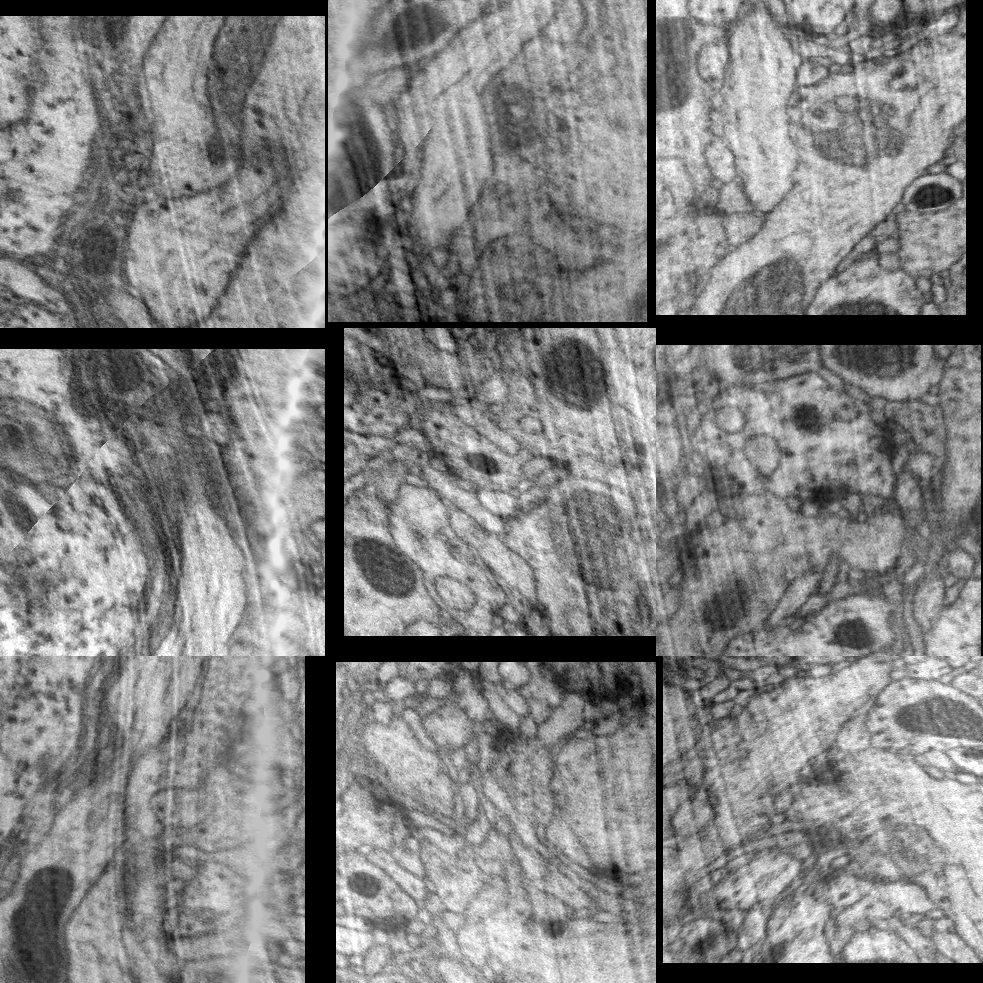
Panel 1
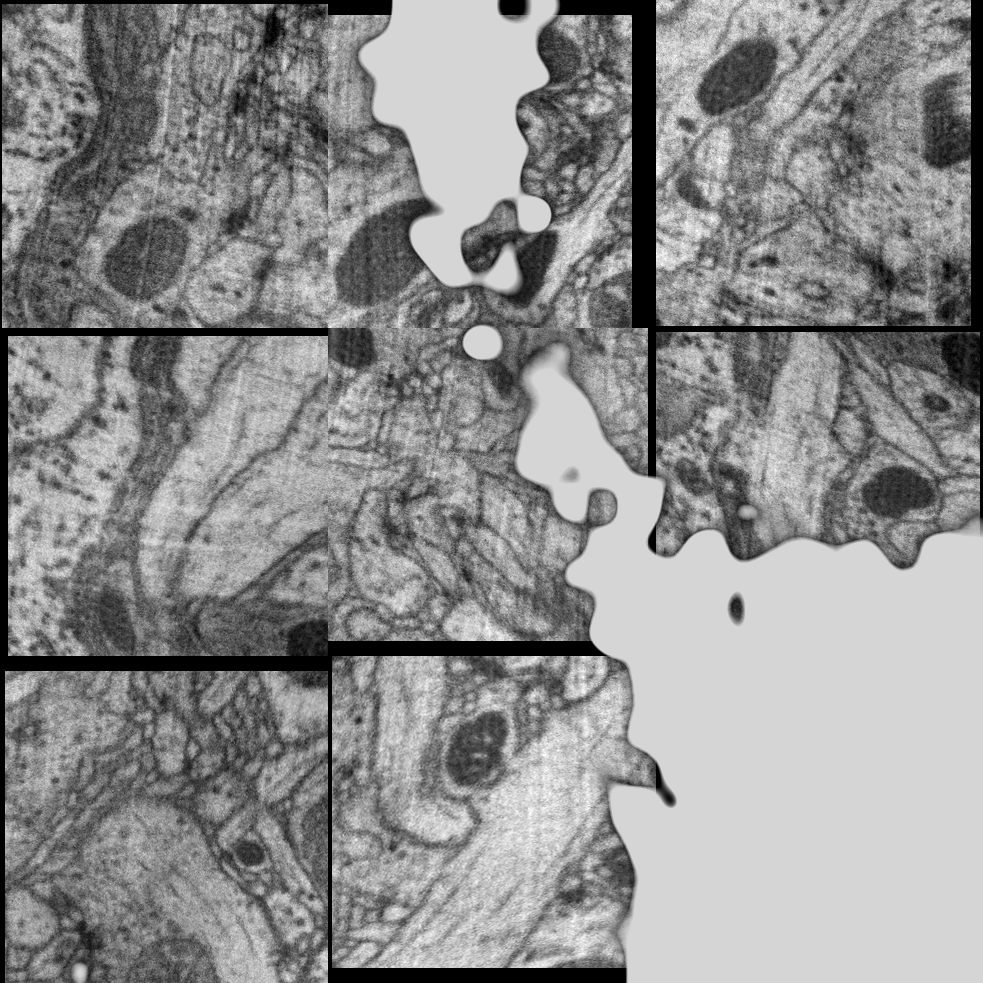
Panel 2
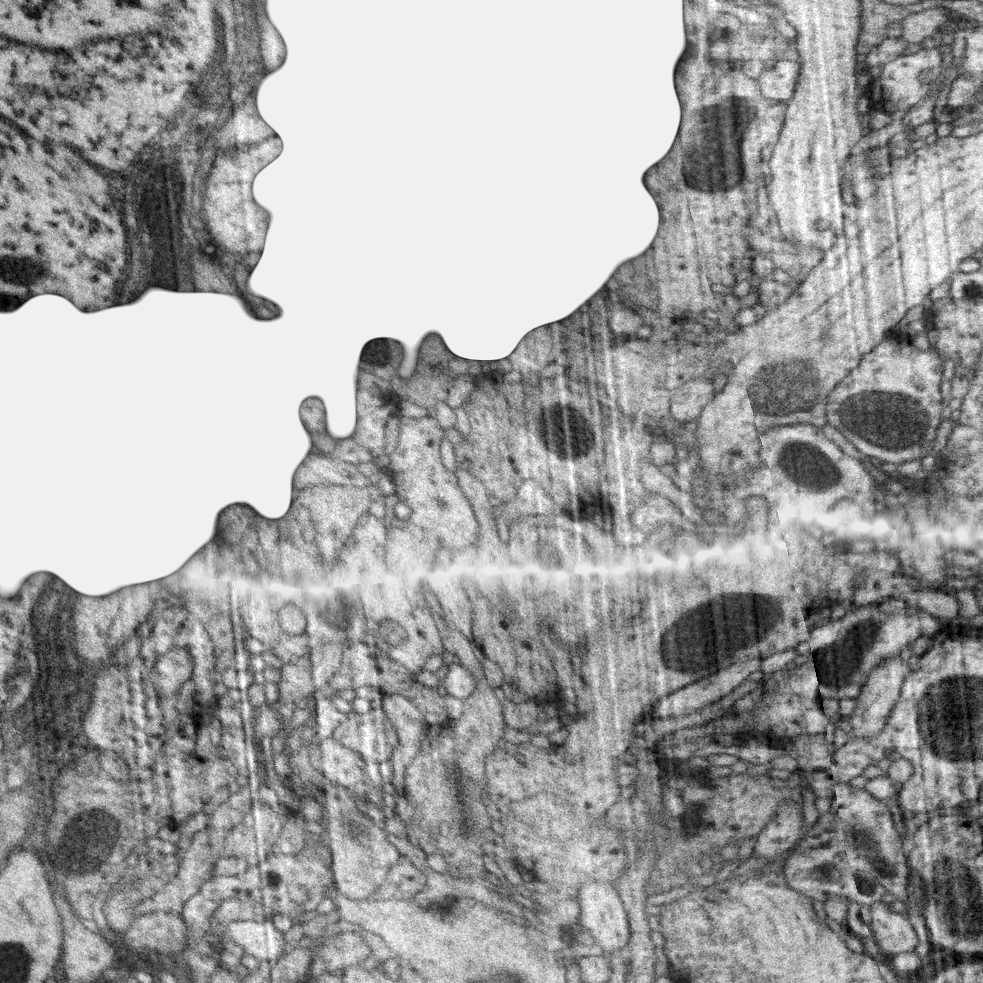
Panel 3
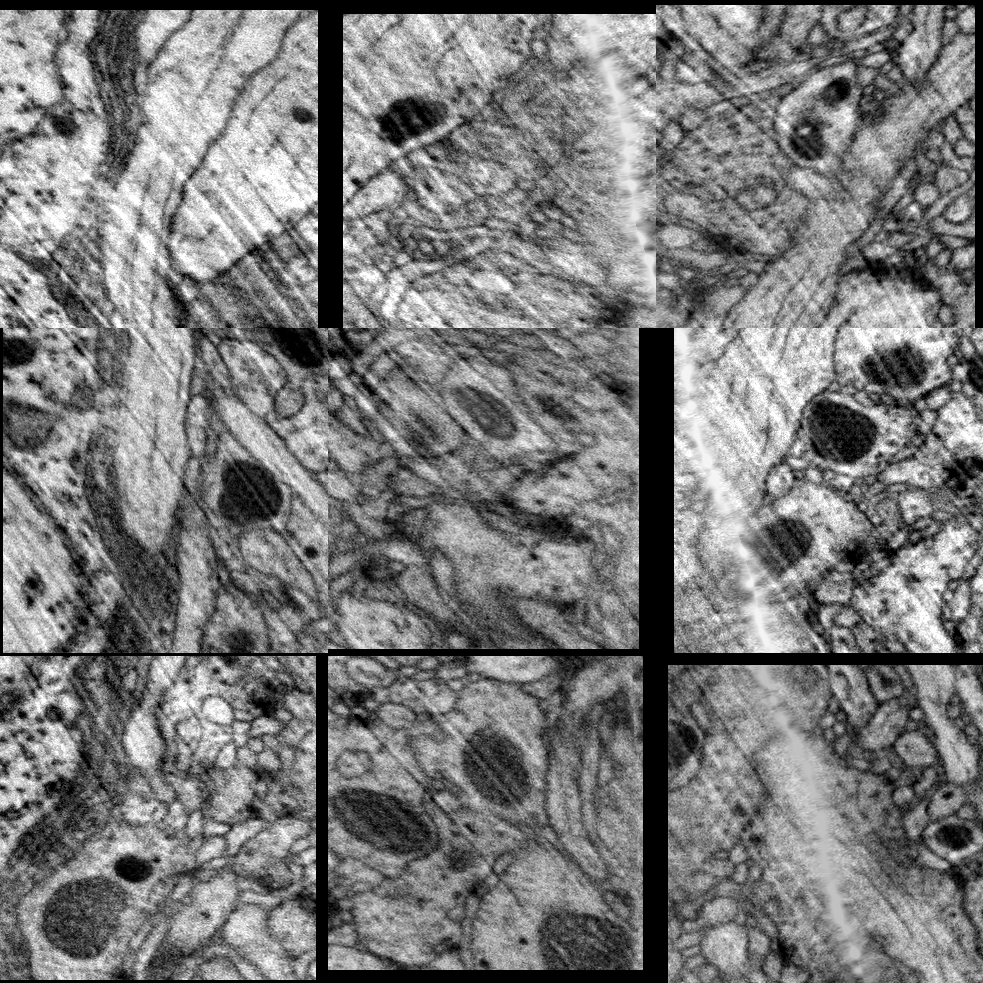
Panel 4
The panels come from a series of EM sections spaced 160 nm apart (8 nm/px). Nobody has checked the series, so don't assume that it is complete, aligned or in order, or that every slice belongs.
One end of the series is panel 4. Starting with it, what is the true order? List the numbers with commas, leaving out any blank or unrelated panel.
4, 2, 3, 1

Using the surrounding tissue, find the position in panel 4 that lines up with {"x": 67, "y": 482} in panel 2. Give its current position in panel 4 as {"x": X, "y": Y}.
{"x": 34, "y": 172}

